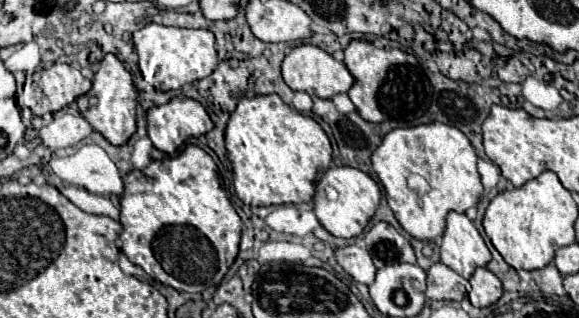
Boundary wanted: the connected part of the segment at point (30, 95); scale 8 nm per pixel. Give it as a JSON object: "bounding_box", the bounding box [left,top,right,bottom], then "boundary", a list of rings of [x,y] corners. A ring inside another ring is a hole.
{"bounding_box":[16,62,92,116],"boundary":[[[56,62],[50,68],[34,72],[16,102],[20,108],[26,107],[36,116],[44,116],[46,112],[58,112],[72,104],[90,88],[92,82],[80,74],[78,66]]]}

